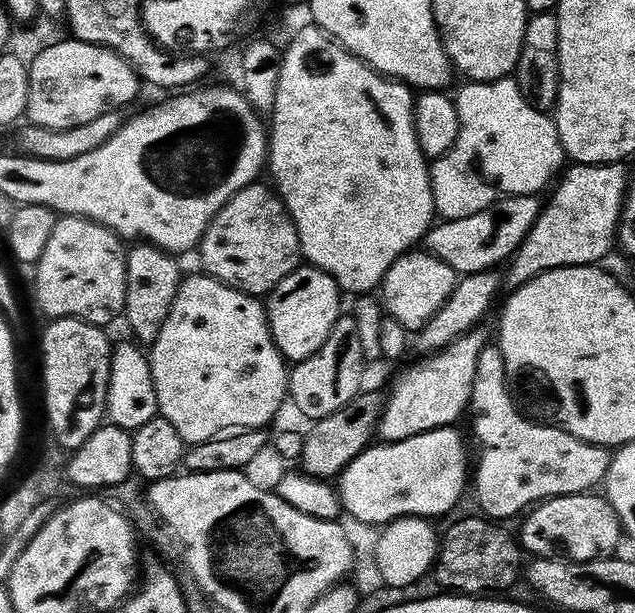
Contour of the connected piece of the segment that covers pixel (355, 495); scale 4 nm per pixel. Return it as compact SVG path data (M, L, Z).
M453 425L423 431L402 441L370 444L339 475L339 496L346 514L350 513L365 525L384 527L397 517L423 517L437 519L461 497L465 489L465 441Z

